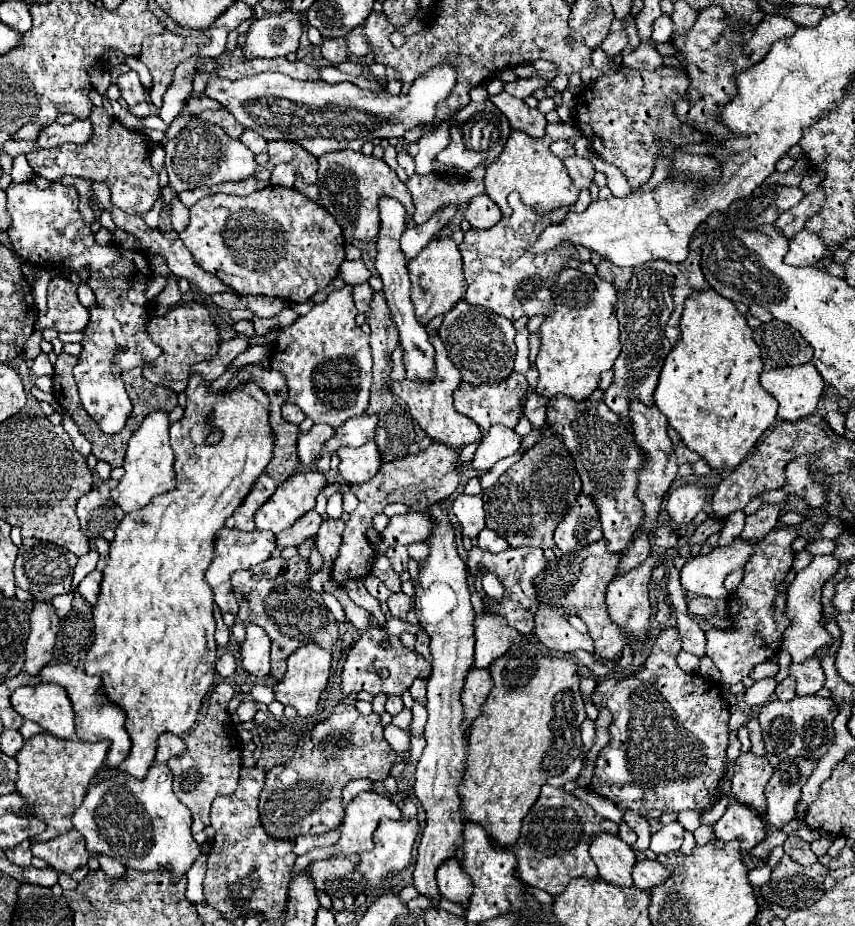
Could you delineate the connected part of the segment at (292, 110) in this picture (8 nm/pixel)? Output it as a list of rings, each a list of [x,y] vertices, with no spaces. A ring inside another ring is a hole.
[[[440,64],[424,72],[412,82],[408,92],[398,96],[388,90],[366,90],[352,82],[328,84],[324,80],[300,82],[284,74],[256,74],[240,80],[212,78],[206,86],[206,94],[226,110],[230,110],[244,128],[256,130],[266,142],[288,140],[300,144],[312,156],[322,156],[332,150],[360,150],[364,142],[374,138],[398,138],[416,126],[432,126],[436,118],[436,106],[448,98],[456,86],[456,66]]]

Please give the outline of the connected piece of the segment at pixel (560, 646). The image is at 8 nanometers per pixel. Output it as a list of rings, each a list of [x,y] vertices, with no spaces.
[[[546,602],[540,604],[538,614],[536,614],[534,634],[548,650],[562,652],[562,654],[586,650],[592,656],[596,656],[596,650],[592,646],[592,638],[574,630],[566,620],[564,610],[560,610],[558,606],[548,606]]]

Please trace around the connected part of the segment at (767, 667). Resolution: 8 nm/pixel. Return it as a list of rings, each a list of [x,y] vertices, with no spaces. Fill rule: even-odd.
[[[770,660],[768,662],[762,662],[754,668],[754,672],[750,674],[752,680],[762,680],[762,678],[768,678],[768,676],[776,676],[778,672],[778,664],[772,664]]]

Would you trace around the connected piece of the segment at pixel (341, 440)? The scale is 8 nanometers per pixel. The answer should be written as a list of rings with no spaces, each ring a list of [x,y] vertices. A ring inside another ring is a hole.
[[[362,414],[358,418],[350,418],[346,420],[336,432],[334,436],[326,442],[326,448],[330,454],[334,454],[340,446],[362,446],[366,442],[370,442],[374,438],[374,428],[376,428],[378,420],[376,416],[368,416]]]

